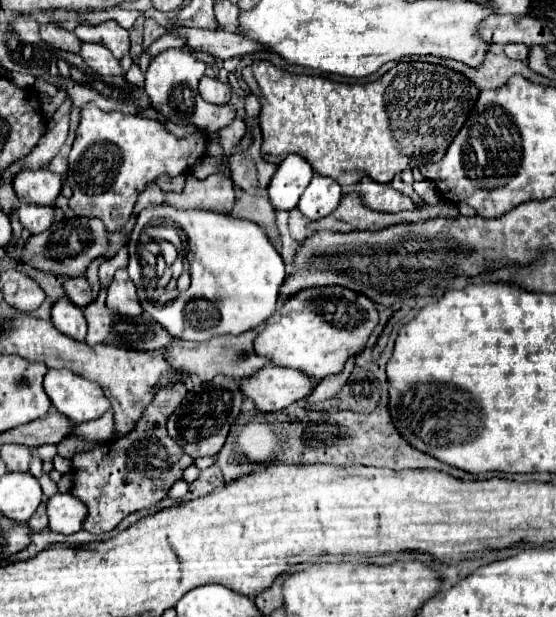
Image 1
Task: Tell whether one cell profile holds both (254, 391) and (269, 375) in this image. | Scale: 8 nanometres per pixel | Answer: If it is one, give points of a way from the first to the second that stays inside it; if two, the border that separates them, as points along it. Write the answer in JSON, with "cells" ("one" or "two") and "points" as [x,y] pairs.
{"cells":"one","points":[[263,384]]}

